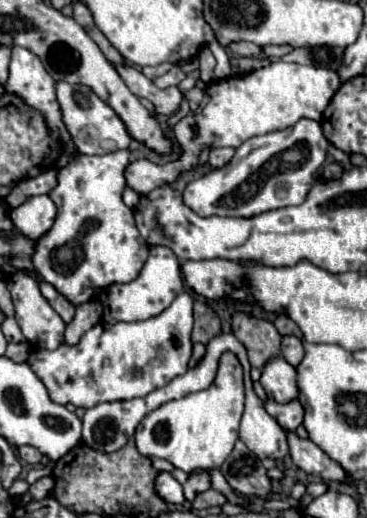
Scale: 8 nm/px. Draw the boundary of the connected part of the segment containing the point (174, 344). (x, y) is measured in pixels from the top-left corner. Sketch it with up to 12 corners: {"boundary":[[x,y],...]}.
{"boundary":[[193,298],[101,322],[27,362],[59,404],[131,400],[185,374]]}

